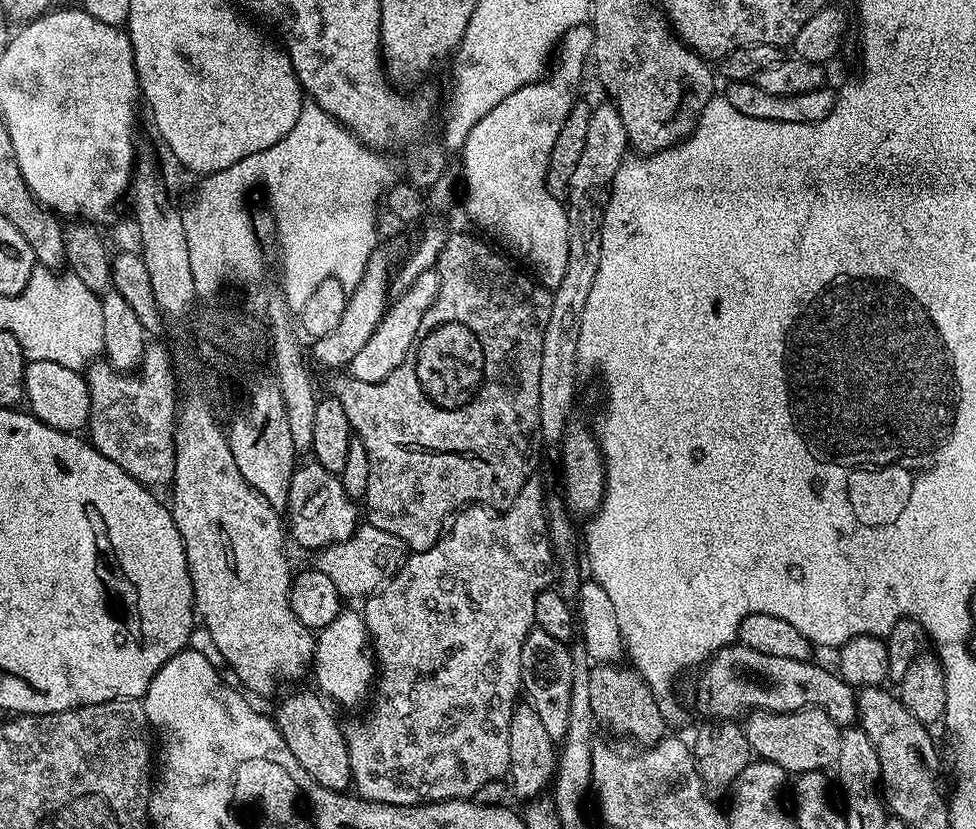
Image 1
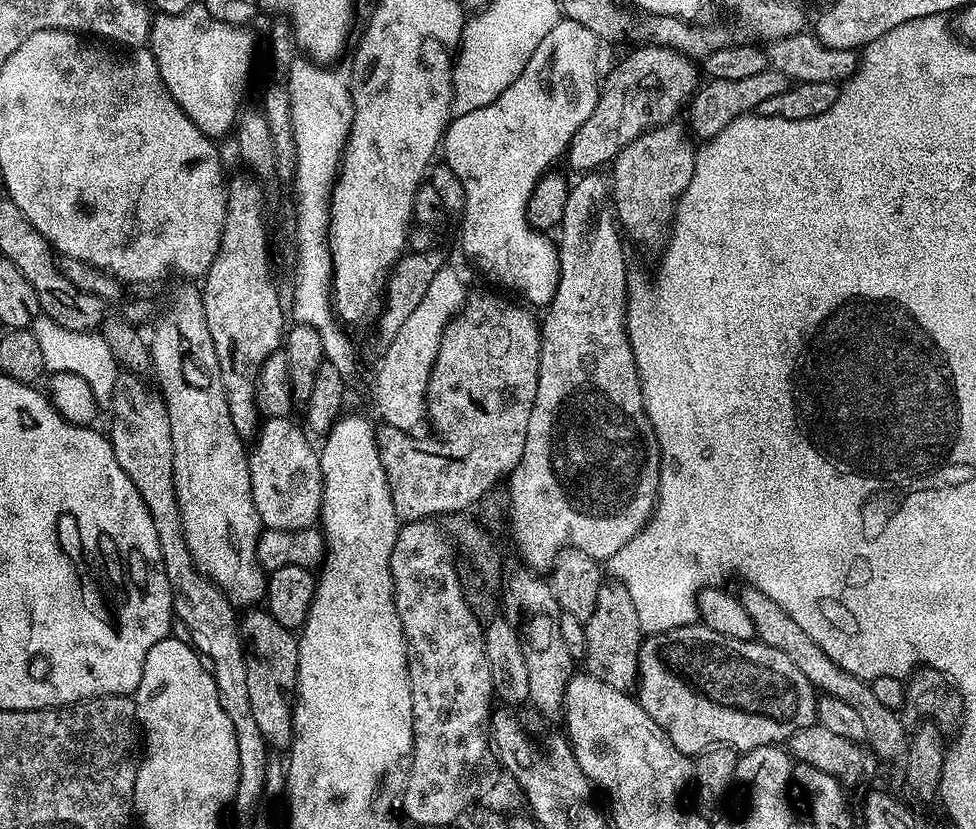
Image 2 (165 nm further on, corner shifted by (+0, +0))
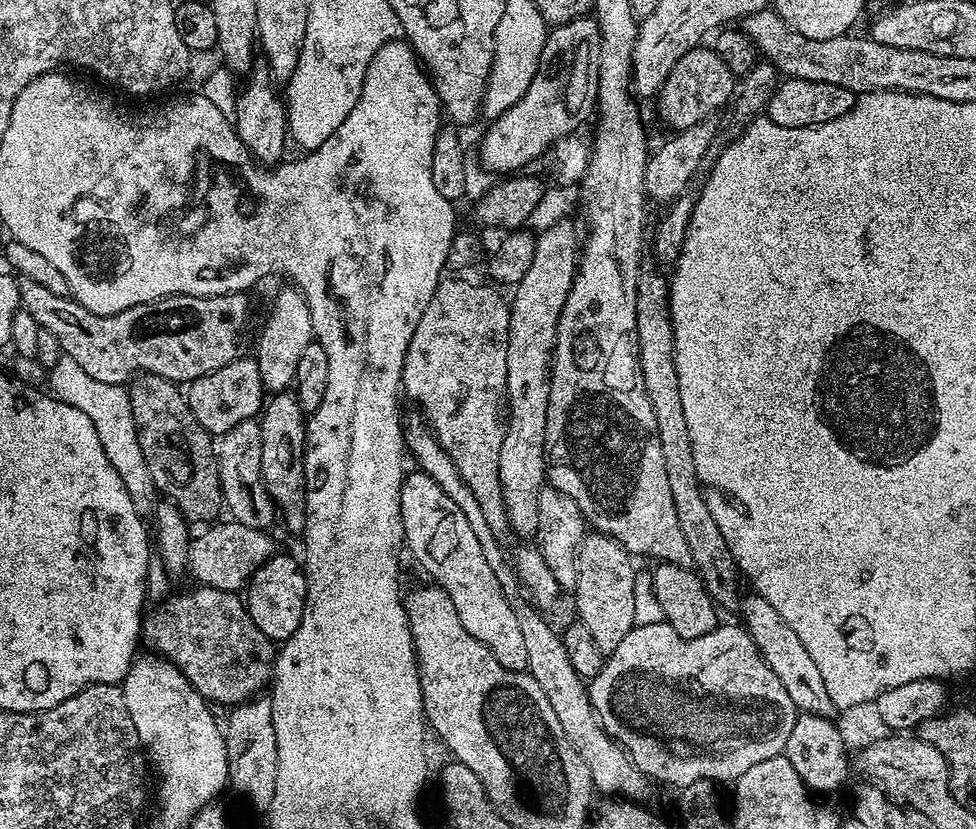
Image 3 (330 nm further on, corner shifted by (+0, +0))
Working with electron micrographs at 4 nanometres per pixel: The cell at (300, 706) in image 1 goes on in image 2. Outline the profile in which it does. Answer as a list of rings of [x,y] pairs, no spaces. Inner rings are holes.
[[[267,610],[245,612],[248,613],[239,617],[238,625],[244,646],[246,691],[250,694],[250,711],[258,722],[258,730],[262,730],[265,743],[273,749],[284,750],[292,741],[292,702],[296,695],[300,642],[293,629],[279,624]]]

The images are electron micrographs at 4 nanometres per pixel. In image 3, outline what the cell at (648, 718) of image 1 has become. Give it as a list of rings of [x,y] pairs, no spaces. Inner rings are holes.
[[[588,534],[580,543],[578,583],[574,593],[576,615],[590,629],[594,642],[598,642],[598,650],[605,654],[616,652],[618,642],[637,625],[634,610],[638,573],[632,569],[632,563],[630,553],[611,536]]]

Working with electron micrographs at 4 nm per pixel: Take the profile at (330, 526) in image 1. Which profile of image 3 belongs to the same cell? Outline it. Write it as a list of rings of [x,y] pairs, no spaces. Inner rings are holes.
[[[256,420],[238,422],[234,430],[219,437],[215,445],[216,460],[220,464],[220,485],[224,491],[224,503],[227,511],[232,511],[231,519],[237,524],[245,524],[251,528],[271,529],[271,524],[278,520],[278,508],[264,486],[264,477],[260,475],[260,426]]]

